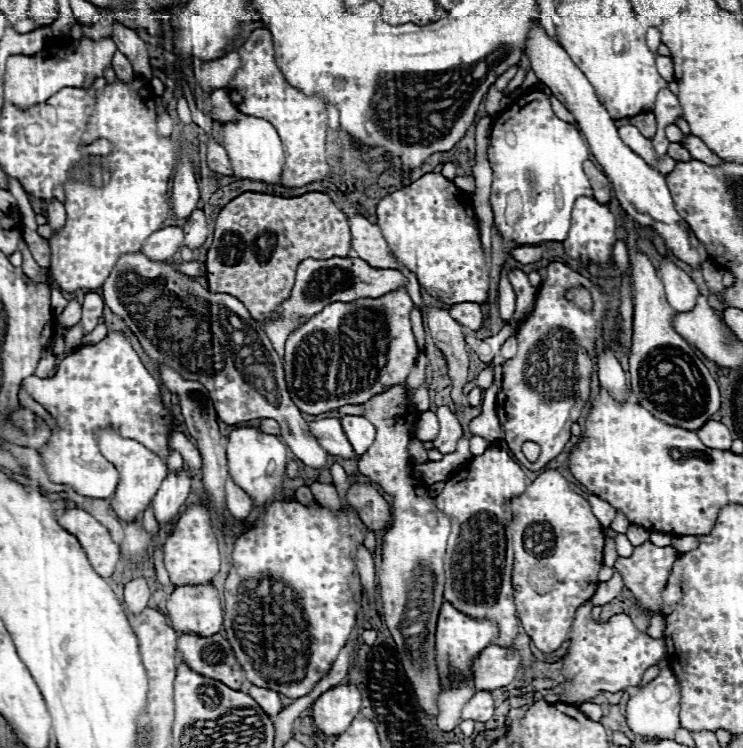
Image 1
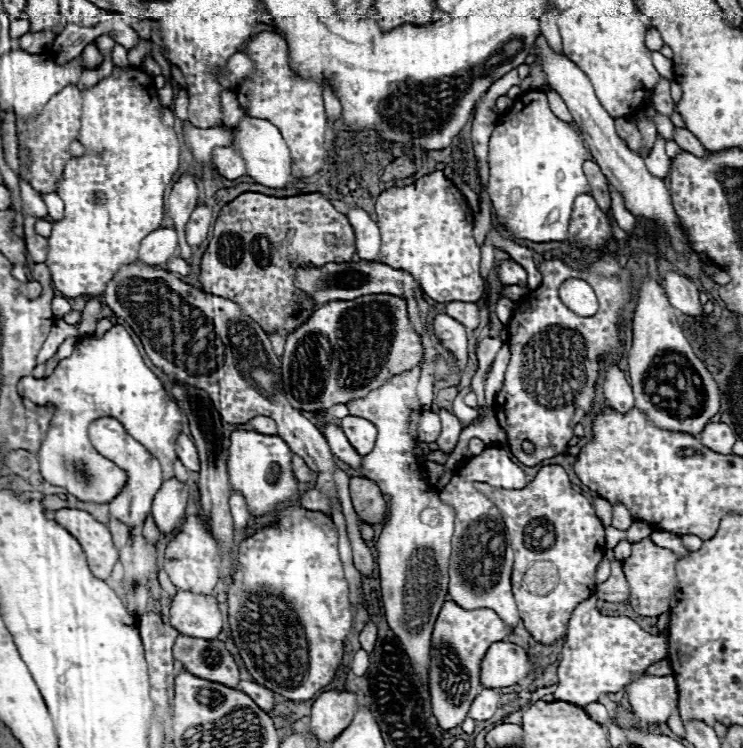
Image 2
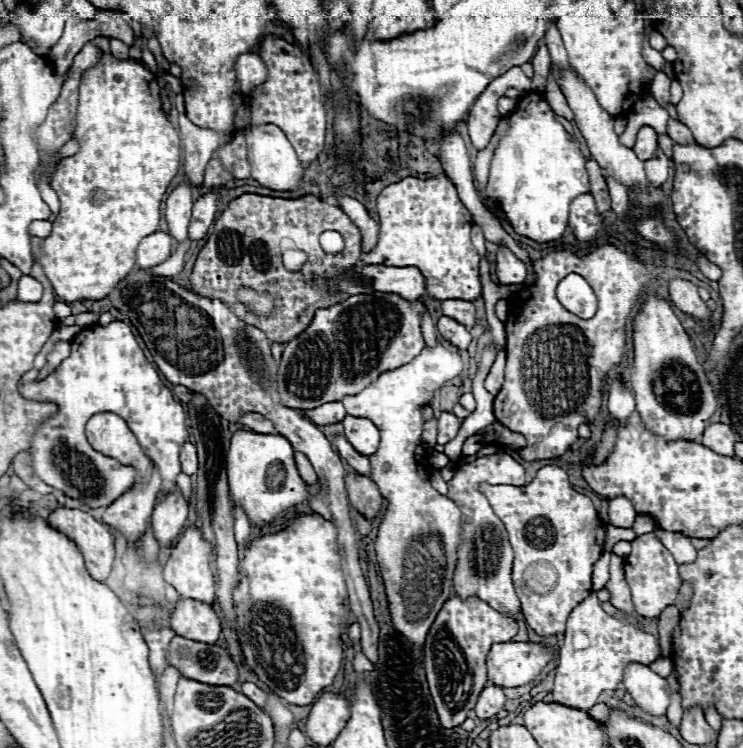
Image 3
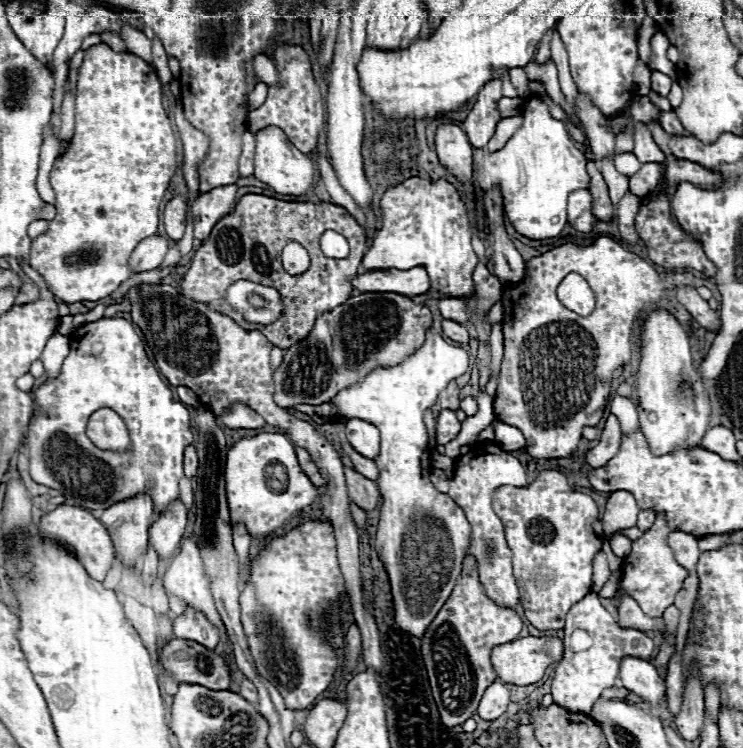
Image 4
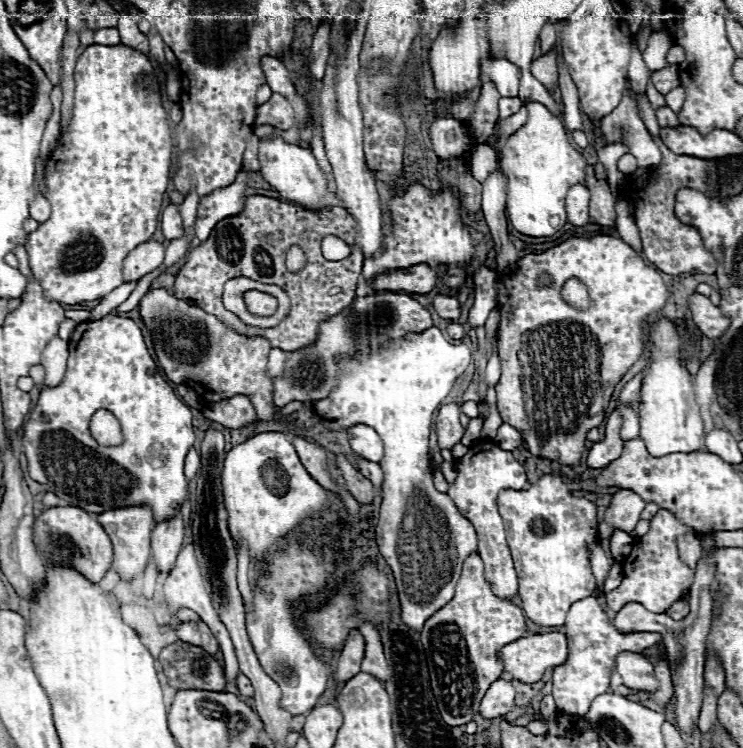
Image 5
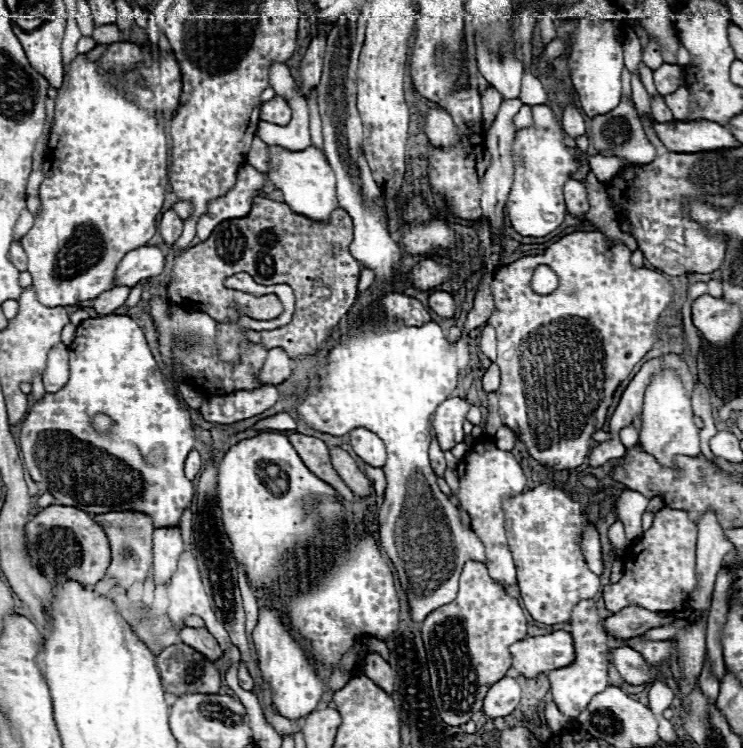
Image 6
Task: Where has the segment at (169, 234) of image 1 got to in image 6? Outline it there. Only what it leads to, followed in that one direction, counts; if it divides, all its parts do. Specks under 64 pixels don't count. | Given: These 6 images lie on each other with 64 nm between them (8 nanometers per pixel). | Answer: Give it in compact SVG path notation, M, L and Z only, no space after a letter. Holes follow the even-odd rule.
M140 246L128 252L114 272L114 286L136 286L144 278L160 276L164 270L164 254L156 246Z

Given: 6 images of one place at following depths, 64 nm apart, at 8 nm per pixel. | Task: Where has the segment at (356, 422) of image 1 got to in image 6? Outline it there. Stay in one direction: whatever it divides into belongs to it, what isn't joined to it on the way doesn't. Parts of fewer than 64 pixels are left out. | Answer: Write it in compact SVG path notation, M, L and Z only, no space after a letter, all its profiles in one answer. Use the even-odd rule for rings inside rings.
M356 428L350 434L350 442L354 452L366 462L376 468L382 468L386 464L386 448L384 442L370 430L366 428Z

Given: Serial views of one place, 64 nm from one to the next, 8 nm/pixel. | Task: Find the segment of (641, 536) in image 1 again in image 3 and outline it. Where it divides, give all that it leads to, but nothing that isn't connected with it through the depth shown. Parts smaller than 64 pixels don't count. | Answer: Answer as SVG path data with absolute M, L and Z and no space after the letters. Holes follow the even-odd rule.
M638 514L638 518L636 518L636 522L634 522L634 532L638 534L638 536L642 536L642 534L648 534L648 532L652 532L654 530L654 524L656 524L656 520L652 518L652 516L648 516L648 514Z

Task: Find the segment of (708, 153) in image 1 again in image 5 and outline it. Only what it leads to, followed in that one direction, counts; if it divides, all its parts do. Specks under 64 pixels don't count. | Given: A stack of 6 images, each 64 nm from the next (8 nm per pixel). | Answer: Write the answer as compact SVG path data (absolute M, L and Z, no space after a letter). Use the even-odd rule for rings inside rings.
M660 106L660 108L656 108L656 118L658 118L658 124L660 126L678 126L680 122L678 122L678 116L668 108L668 106Z

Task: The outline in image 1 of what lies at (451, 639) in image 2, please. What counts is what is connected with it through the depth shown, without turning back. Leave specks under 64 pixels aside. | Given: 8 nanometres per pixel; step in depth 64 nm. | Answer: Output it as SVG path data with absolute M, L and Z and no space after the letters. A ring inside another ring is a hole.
M448 602L442 604L438 626L436 626L436 668L438 668L438 678L440 678L436 724L442 732L450 732L460 724L460 712L464 704L468 704L468 700L476 694L474 672L472 672L474 658L486 646L492 644L492 640L496 638L496 632L498 628L494 620L476 620L472 616L464 616Z

